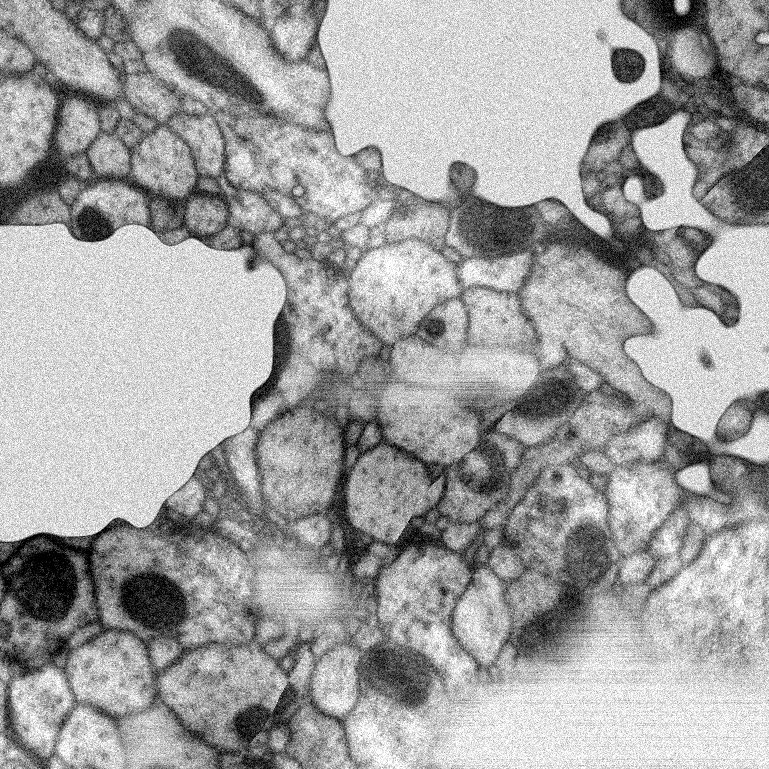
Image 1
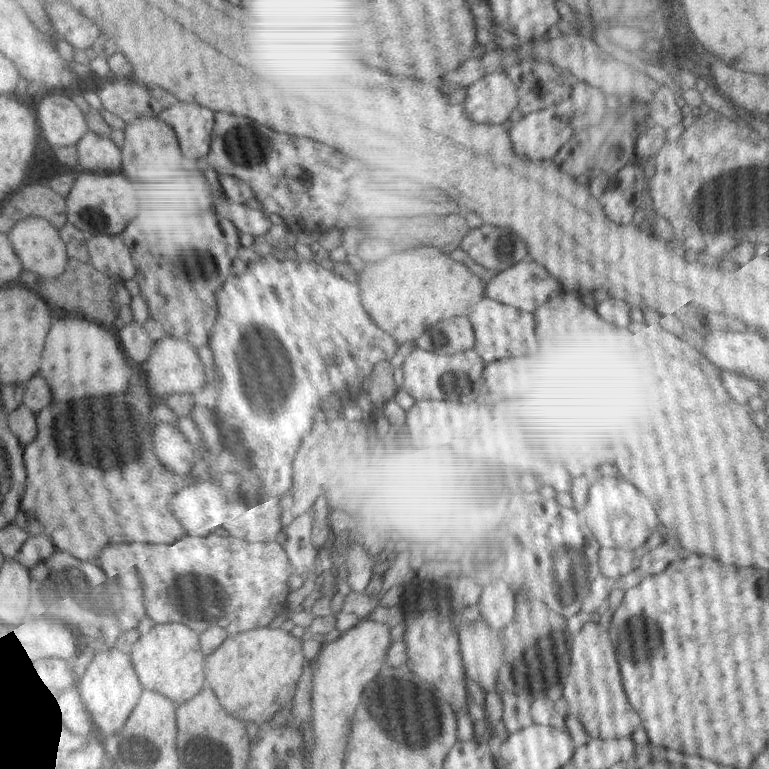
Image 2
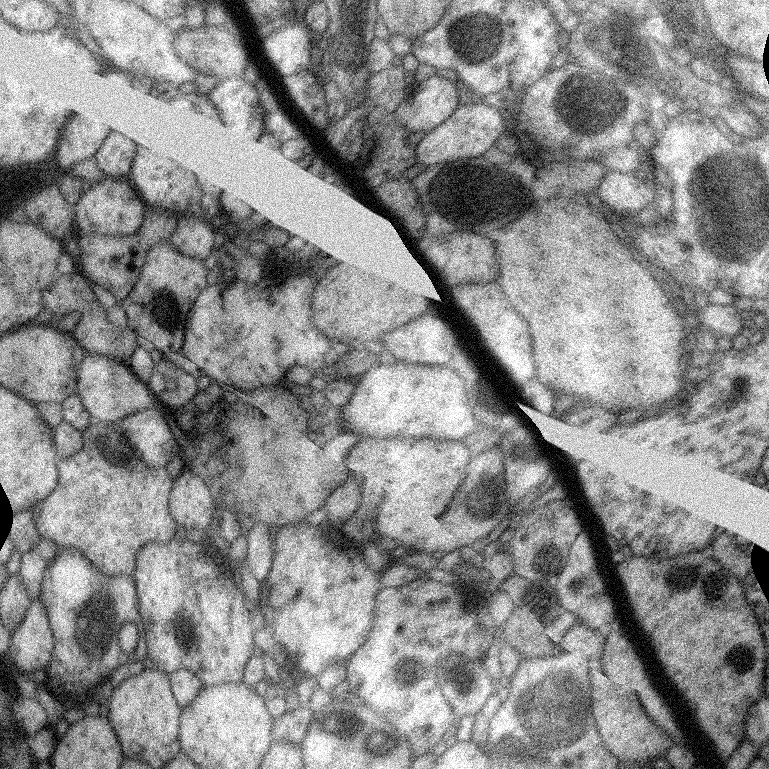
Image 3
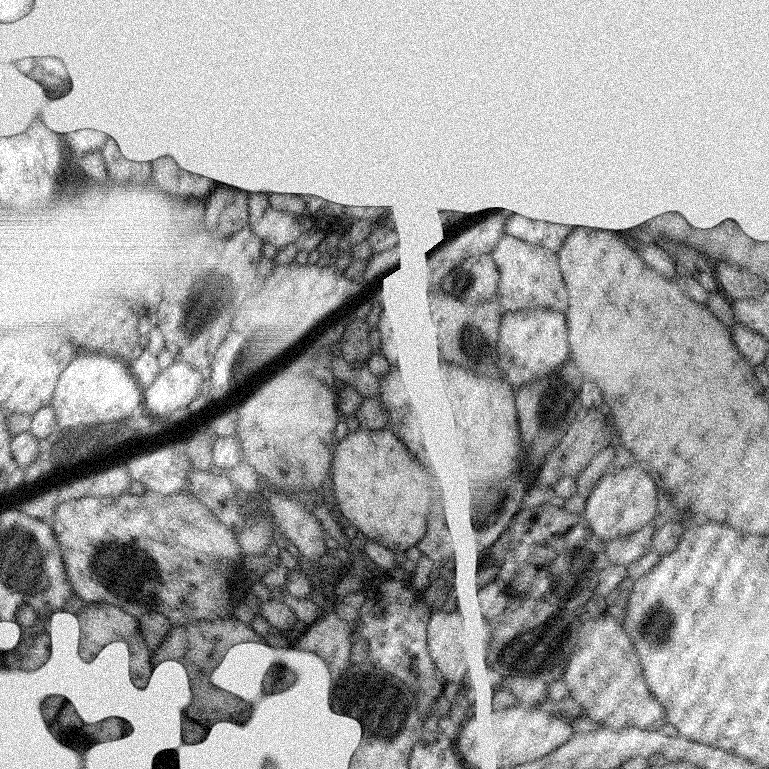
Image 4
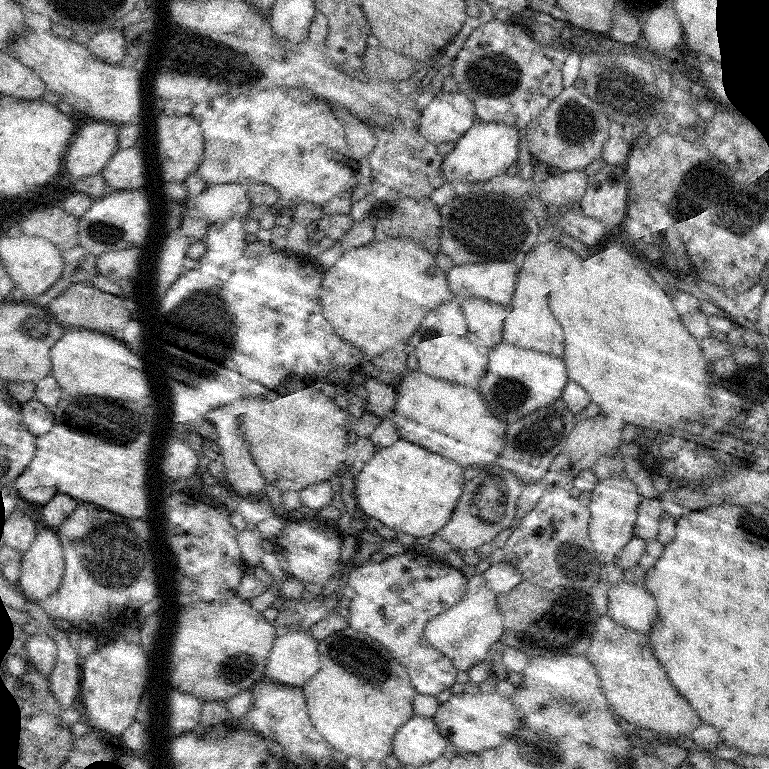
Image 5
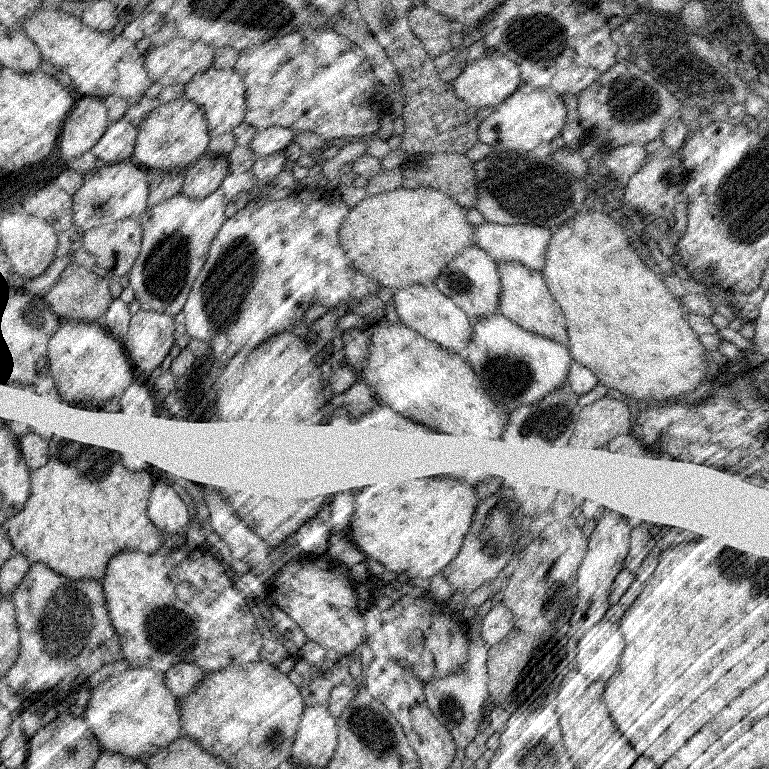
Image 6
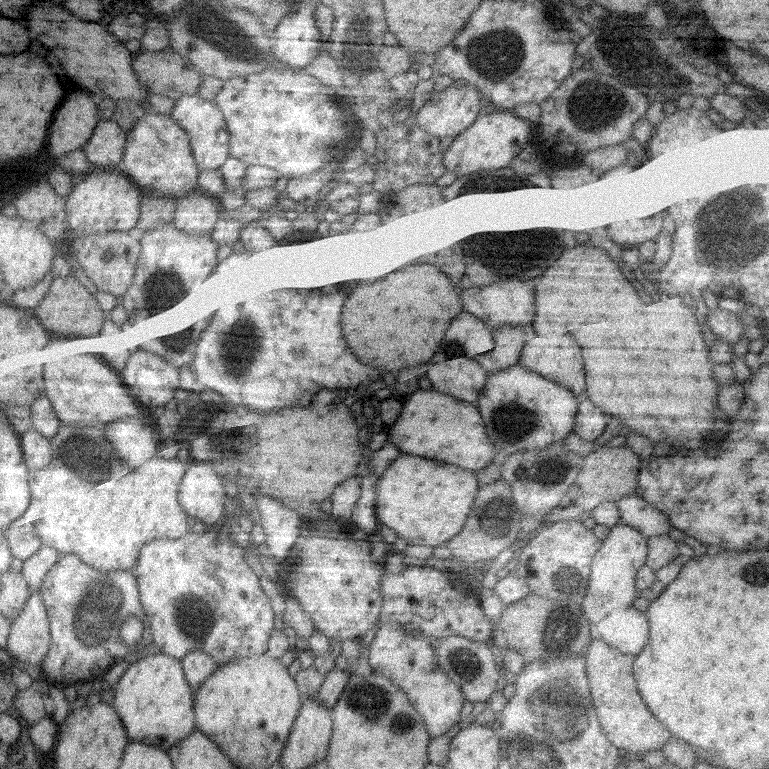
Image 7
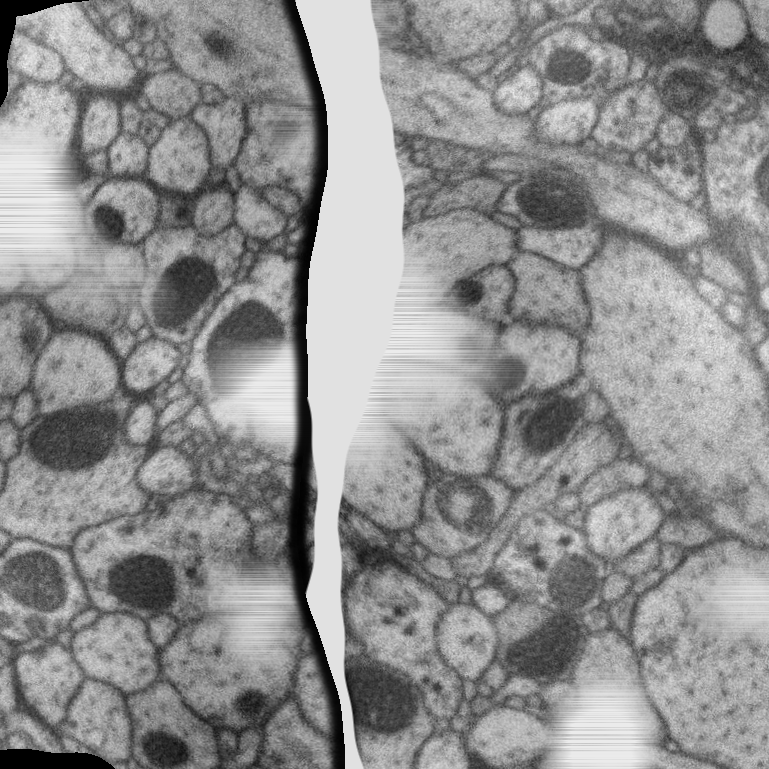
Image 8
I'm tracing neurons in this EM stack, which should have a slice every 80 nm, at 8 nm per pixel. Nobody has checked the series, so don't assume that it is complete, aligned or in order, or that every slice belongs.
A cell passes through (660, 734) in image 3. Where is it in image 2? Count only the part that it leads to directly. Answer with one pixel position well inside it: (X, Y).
(593, 685)

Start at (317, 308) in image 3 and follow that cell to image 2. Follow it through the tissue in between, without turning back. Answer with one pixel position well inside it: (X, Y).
(416, 288)

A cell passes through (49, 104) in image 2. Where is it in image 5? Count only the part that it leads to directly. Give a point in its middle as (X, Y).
(93, 145)

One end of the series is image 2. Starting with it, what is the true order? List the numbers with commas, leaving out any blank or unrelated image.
2, 4, 8, 1, 5, 6, 7, 3

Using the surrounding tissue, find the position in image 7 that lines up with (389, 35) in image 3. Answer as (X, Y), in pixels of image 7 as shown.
(400, 46)

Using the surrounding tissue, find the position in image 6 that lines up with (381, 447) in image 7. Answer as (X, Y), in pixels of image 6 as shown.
(345, 392)

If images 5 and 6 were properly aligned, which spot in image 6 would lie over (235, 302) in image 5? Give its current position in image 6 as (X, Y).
(268, 238)

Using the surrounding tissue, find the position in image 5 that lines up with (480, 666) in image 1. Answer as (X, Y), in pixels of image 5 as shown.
(458, 666)

